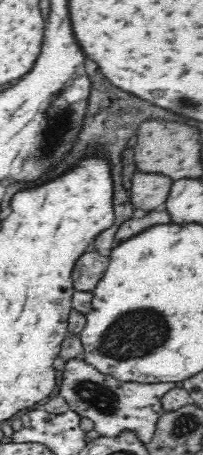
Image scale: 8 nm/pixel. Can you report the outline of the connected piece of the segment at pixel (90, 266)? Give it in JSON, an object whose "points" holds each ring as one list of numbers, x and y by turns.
{"points":[[99,252,83,253,76,262,72,272,75,291,93,292,97,283,103,278,110,259]]}

